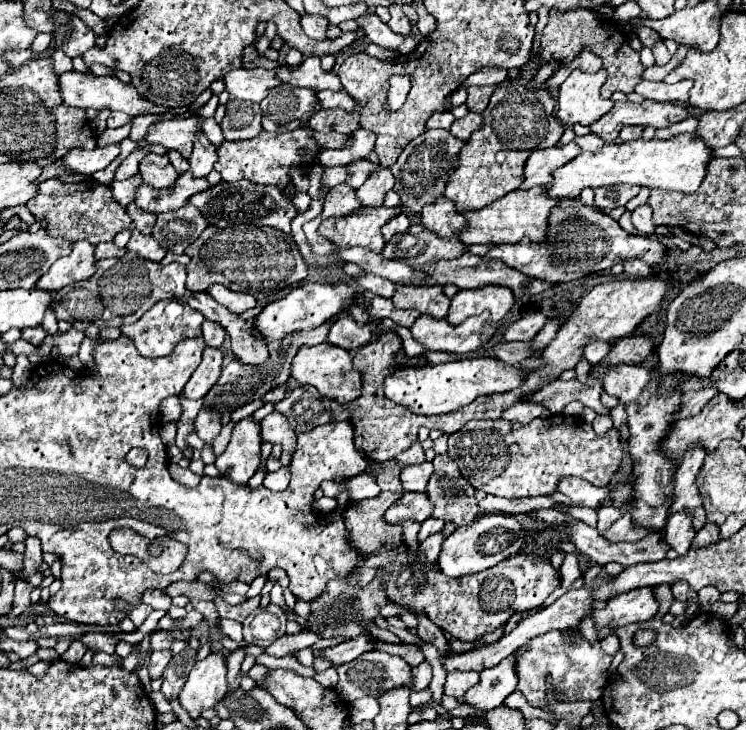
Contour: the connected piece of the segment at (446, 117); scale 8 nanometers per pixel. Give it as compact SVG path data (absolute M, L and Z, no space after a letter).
M437 112L427 120L427 128L445 128L445 130L449 130L453 120L455 120L455 116L451 112Z

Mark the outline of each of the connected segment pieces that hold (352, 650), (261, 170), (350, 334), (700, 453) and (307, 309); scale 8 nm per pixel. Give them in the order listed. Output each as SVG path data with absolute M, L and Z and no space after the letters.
M363 636L363 638L347 640L343 644L321 650L321 658L329 660L333 666L341 666L341 664L357 658L361 652L367 652L367 650L373 650L373 648L375 648L375 644L367 636Z
M299 126L291 132L261 132L259 136L243 142L223 142L223 146L217 150L219 160L215 164L215 170L221 174L225 182L237 182L237 180L251 180L257 184L273 184L279 190L283 190L287 184L291 184L291 174L289 170L293 166L303 168L303 156L299 152L305 152L309 158L317 158L317 154L323 150L323 146L311 136L309 126Z
M345 314L333 322L327 342L339 348L345 348L345 350L355 350L355 348L369 344L371 338L373 338L371 324L359 326L349 314Z
M693 446L685 452L681 466L675 472L675 488L673 488L673 504L669 508L669 516L683 508L699 508L701 494L697 490L697 476L707 452L701 446Z
M307 282L291 290L285 298L265 304L261 314L255 318L253 326L265 344L281 342L281 338L285 338L287 334L301 332L301 330L313 330L321 326L325 320L329 320L337 312L345 310L351 302L355 302L355 296L357 292L345 284L331 286L331 284L321 284L321 282Z

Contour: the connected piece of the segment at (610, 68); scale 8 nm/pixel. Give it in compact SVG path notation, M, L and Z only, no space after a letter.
M555 8L549 10L549 22L543 28L543 36L539 42L539 52L537 58L541 64L551 64L557 62L559 68L569 66L583 50L593 52L599 56L605 64L605 70L609 74L607 82L601 86L601 96L611 98L615 90L621 90L625 94L633 92L635 86L643 80L645 66L639 62L639 52L635 52L629 46L629 32L623 28L621 22L607 18L605 14L597 14L589 8L573 8L569 12L559 12Z

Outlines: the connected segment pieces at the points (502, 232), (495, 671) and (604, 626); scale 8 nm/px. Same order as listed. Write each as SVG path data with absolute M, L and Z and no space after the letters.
M531 188L531 190L515 190L505 194L503 198L483 206L481 210L467 212L469 226L461 232L461 242L465 244L517 244L523 238L529 238L531 242L543 242L547 236L547 218L551 208L559 200L549 198L547 188Z
M513 652L505 662L483 670L479 684L465 692L465 702L479 710L491 710L503 704L503 700L517 688L517 670L513 670L513 666L517 666L517 654L519 652Z
M635 588L625 594L613 596L605 608L593 610L593 624L599 632L607 632L617 626L651 620L657 614L659 602L651 588Z

